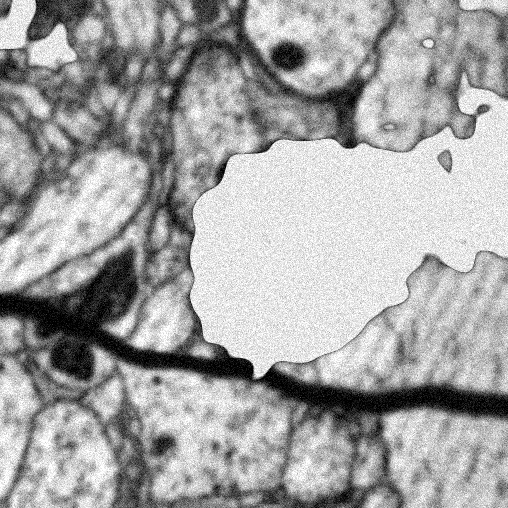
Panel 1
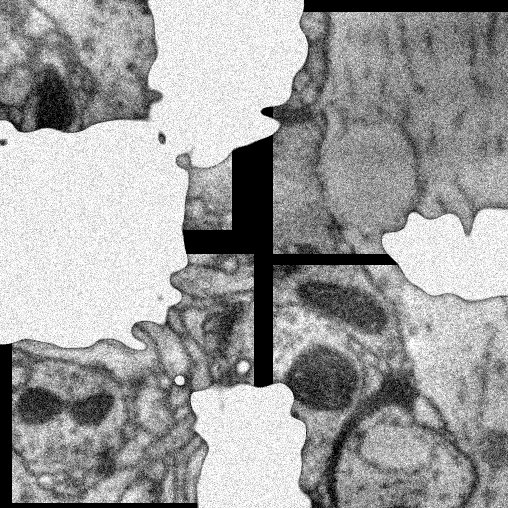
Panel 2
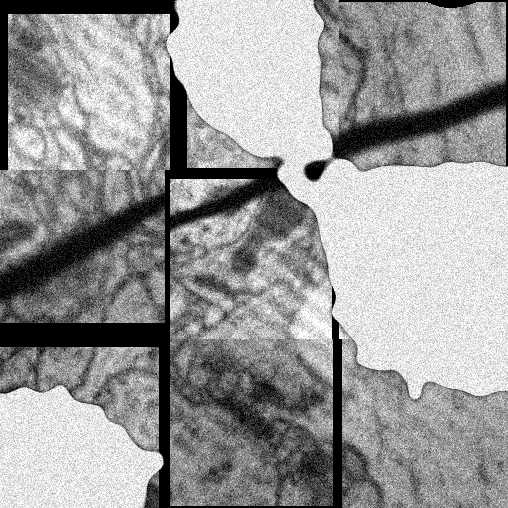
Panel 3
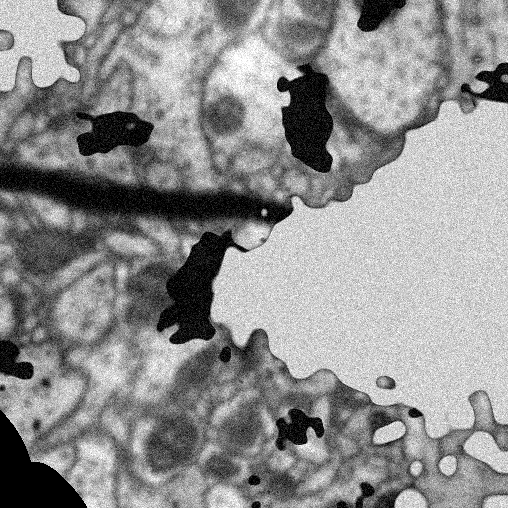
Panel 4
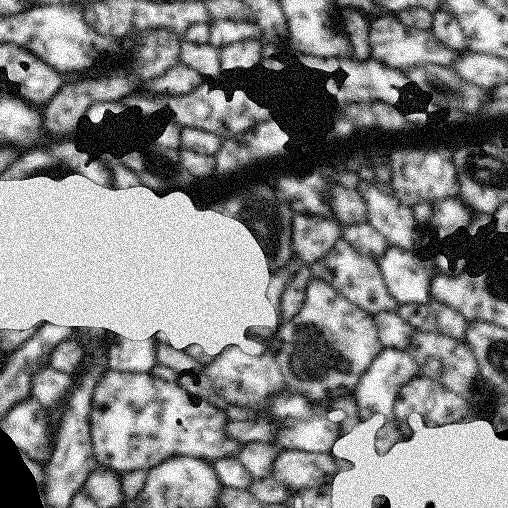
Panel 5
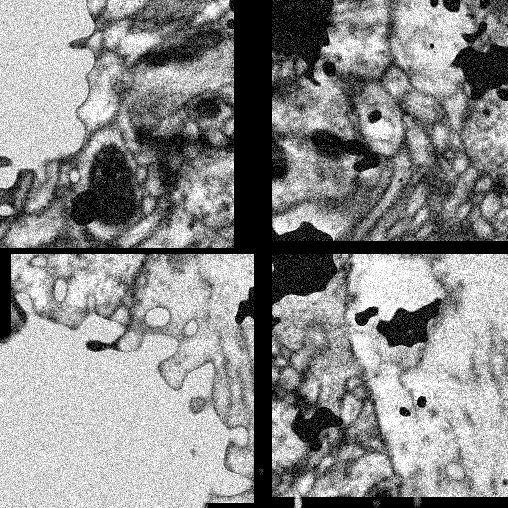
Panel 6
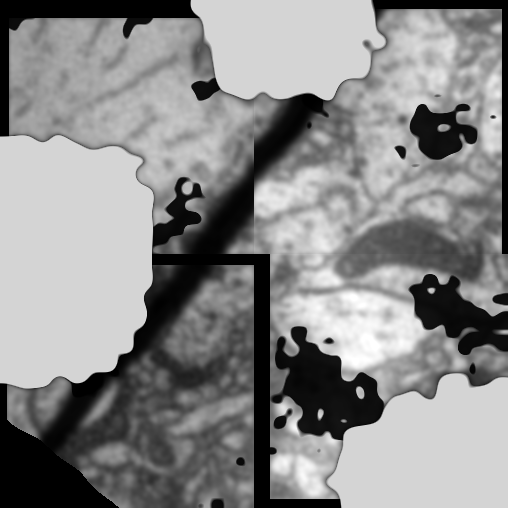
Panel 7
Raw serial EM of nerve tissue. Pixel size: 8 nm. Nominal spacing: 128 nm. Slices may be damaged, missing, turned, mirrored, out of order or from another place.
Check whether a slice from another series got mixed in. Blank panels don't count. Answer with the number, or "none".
5

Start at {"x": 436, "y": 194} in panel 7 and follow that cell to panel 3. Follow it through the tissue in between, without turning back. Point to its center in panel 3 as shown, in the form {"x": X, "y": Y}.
{"x": 60, "y": 370}

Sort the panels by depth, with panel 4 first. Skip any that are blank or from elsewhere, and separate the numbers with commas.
4, 6, 2, 3, 1, 7

